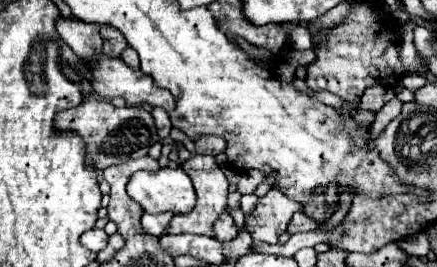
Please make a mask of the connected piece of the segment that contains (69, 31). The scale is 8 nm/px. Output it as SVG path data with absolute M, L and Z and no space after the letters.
M59 16L57 32L78 57L91 60L93 54L101 54L101 36L97 24L87 24L73 16L71 18Z

